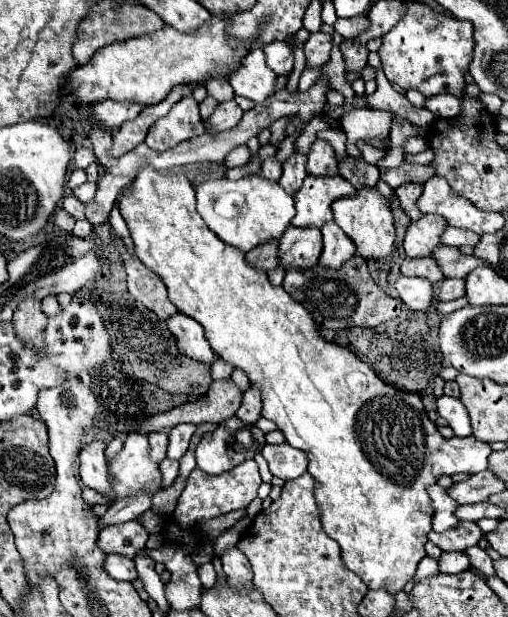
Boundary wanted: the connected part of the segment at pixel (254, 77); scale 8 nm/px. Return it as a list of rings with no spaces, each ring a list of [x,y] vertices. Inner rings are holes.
[[[256,48],[248,52],[241,62],[241,71],[229,75],[229,85],[235,89],[235,95],[247,97],[255,103],[263,103],[275,89],[275,73],[265,63],[263,49]]]

